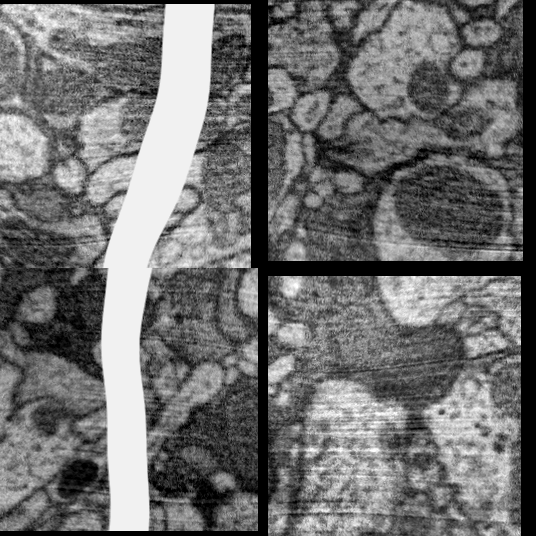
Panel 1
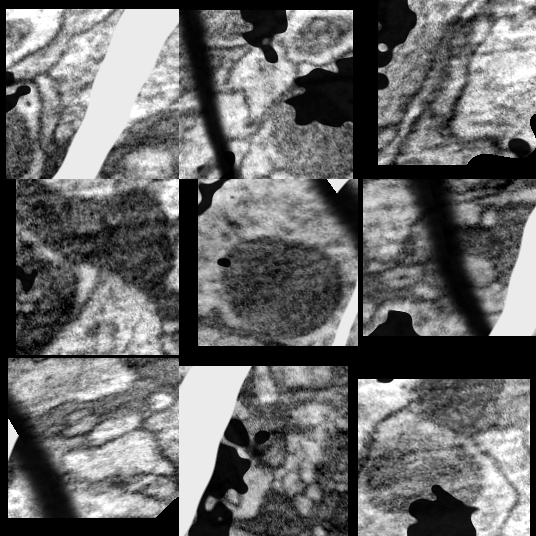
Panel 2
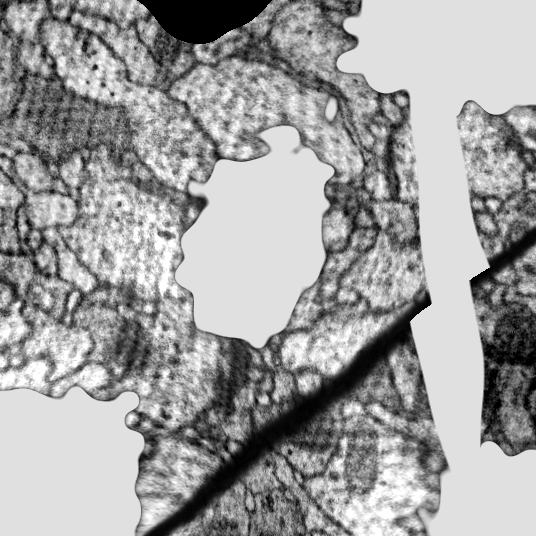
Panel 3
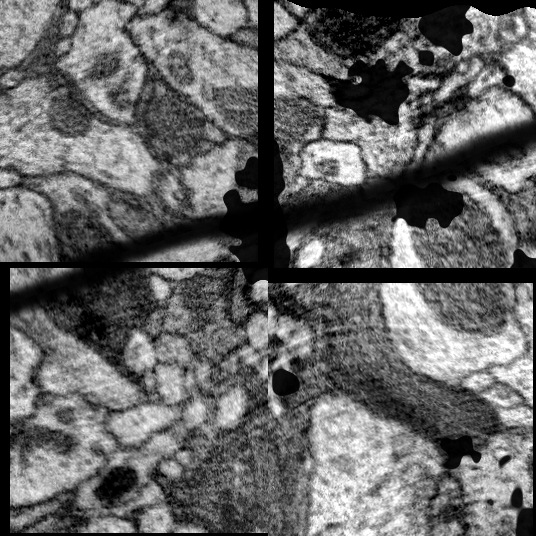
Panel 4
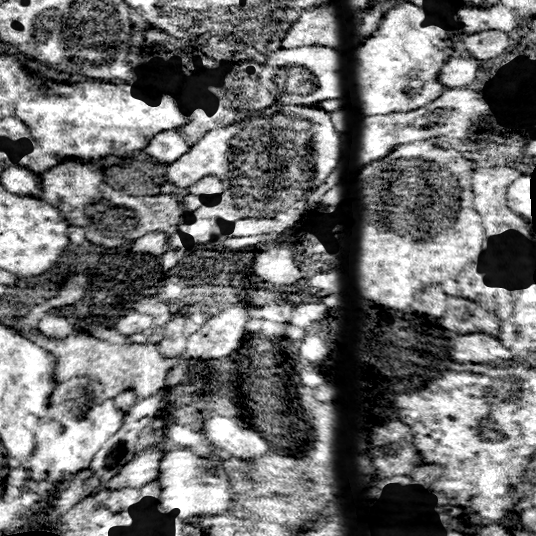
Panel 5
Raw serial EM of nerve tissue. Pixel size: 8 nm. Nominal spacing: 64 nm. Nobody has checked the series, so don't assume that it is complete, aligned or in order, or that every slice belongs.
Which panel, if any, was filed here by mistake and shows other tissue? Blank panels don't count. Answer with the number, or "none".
3

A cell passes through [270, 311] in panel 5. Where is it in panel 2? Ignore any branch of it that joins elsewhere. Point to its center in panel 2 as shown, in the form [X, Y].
[293, 482]

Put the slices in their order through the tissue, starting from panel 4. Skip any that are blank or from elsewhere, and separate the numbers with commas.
4, 1, 5, 2

